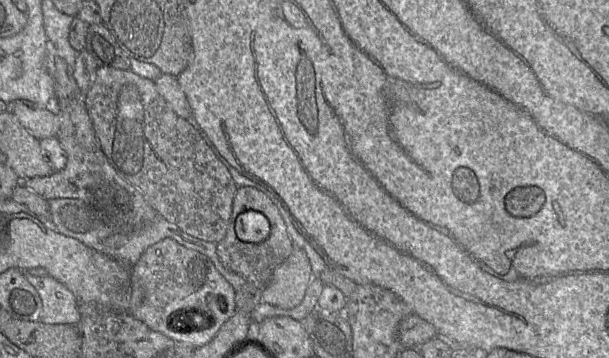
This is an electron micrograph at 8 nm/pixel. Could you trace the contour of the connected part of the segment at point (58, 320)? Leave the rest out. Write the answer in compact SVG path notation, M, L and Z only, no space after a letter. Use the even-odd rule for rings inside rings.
M26 271L25 278L42 301L39 321L45 324L77 325L81 319L80 302L61 282L49 275L35 276Z

